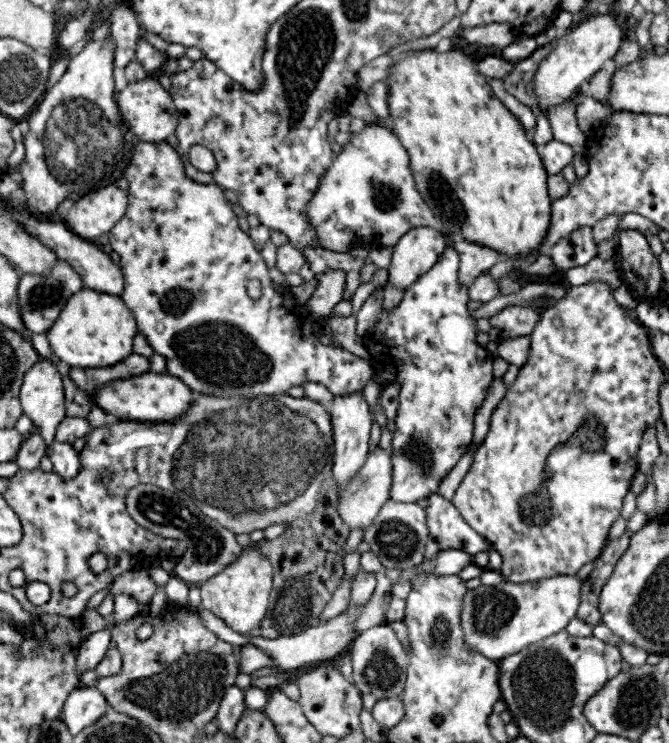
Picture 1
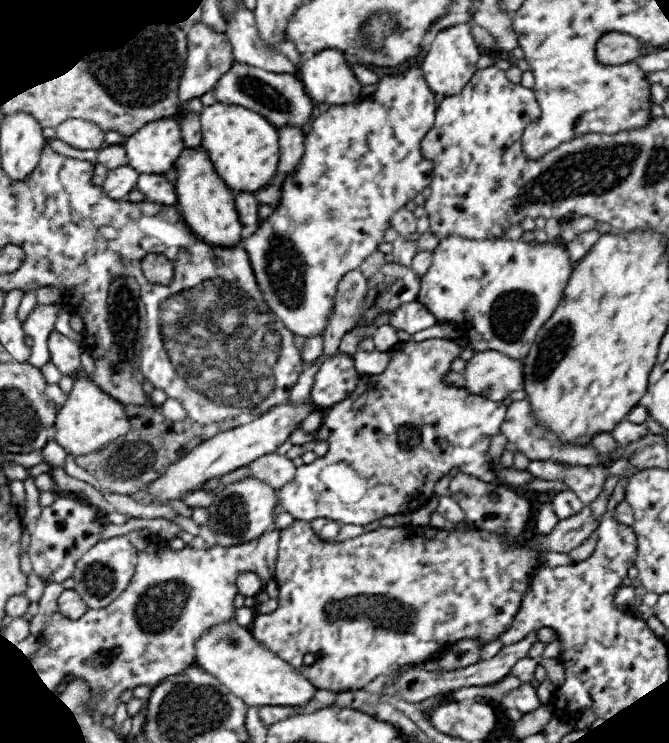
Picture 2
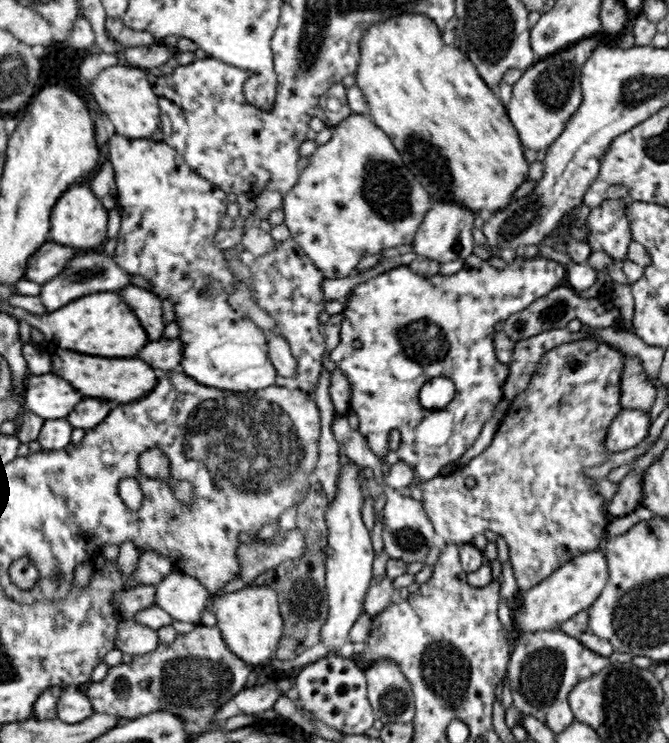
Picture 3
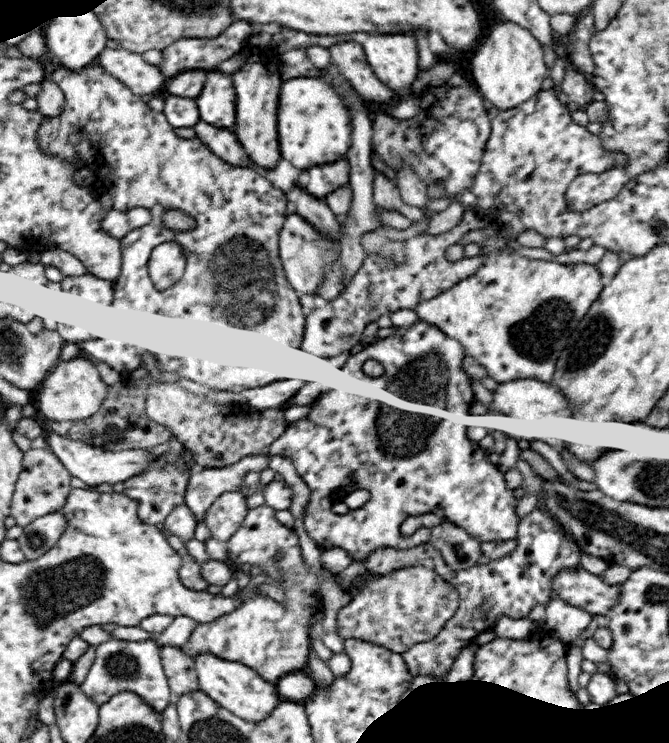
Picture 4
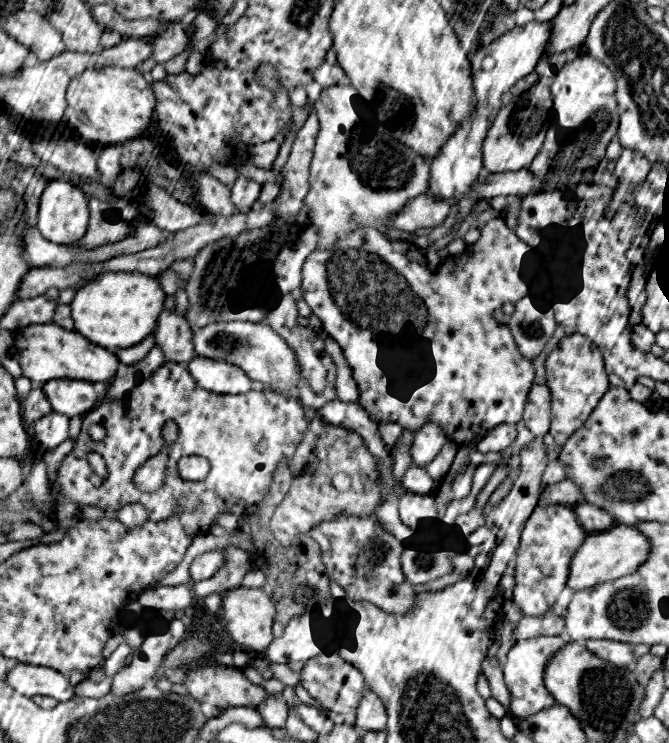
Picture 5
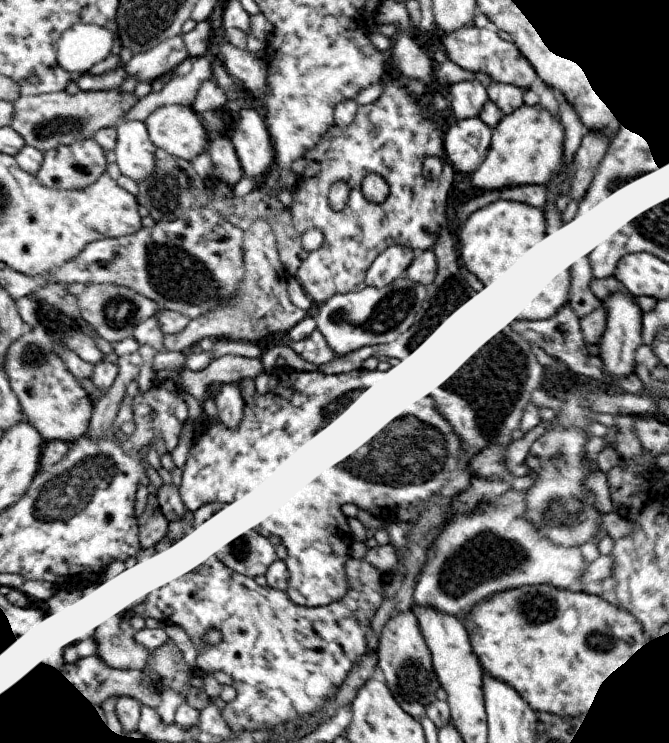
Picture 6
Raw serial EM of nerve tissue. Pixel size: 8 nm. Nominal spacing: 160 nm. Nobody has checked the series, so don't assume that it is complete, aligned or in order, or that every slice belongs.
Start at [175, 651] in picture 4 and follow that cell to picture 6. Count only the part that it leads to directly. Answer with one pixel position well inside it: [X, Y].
[11, 325]

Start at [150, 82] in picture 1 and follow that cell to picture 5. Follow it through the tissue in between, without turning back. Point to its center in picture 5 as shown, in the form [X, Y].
[108, 105]

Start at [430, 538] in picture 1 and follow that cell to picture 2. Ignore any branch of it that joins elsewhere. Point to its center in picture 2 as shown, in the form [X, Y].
[149, 631]

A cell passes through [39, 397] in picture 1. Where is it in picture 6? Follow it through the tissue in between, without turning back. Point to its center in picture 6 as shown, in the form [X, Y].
[465, 146]

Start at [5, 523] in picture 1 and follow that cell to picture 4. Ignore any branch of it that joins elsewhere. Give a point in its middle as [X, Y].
[74, 36]

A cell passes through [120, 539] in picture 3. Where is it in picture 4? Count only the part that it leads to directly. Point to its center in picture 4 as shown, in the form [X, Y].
[235, 298]

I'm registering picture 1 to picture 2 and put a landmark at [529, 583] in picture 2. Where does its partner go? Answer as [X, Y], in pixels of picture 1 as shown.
[618, 325]

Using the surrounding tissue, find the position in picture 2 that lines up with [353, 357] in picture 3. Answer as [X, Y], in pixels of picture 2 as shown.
[359, 373]

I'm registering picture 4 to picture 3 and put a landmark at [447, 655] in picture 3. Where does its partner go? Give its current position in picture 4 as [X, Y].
[109, 575]

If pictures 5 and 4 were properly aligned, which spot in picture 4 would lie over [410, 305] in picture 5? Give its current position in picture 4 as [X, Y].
[423, 421]

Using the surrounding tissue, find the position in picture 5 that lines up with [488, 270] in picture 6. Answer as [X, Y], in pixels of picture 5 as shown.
[154, 300]

